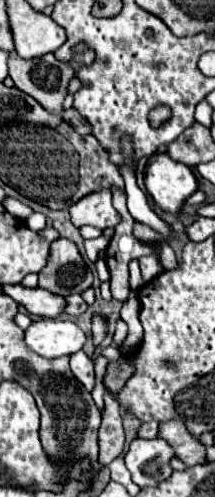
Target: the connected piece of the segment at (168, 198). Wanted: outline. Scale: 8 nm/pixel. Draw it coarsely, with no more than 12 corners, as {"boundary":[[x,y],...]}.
{"boundary":[[154,155],[144,185],[162,211],[174,215],[198,189],[190,167]]}

